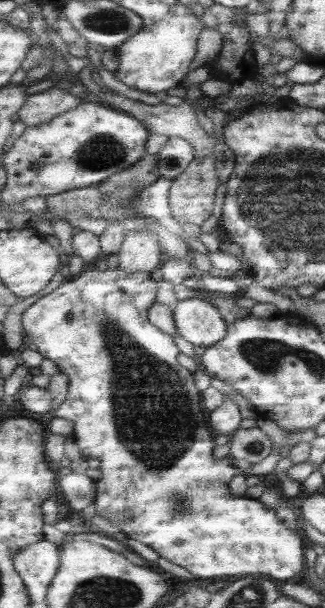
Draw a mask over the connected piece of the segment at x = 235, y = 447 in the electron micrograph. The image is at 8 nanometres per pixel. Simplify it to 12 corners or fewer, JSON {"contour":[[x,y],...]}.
{"contour":[[258,426],[240,427],[230,437],[230,459],[255,464],[272,453]]}

